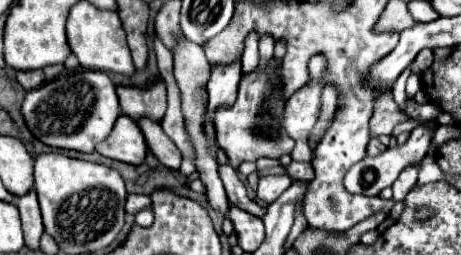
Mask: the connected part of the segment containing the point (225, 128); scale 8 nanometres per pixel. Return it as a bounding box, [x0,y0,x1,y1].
[214,58,294,168]

